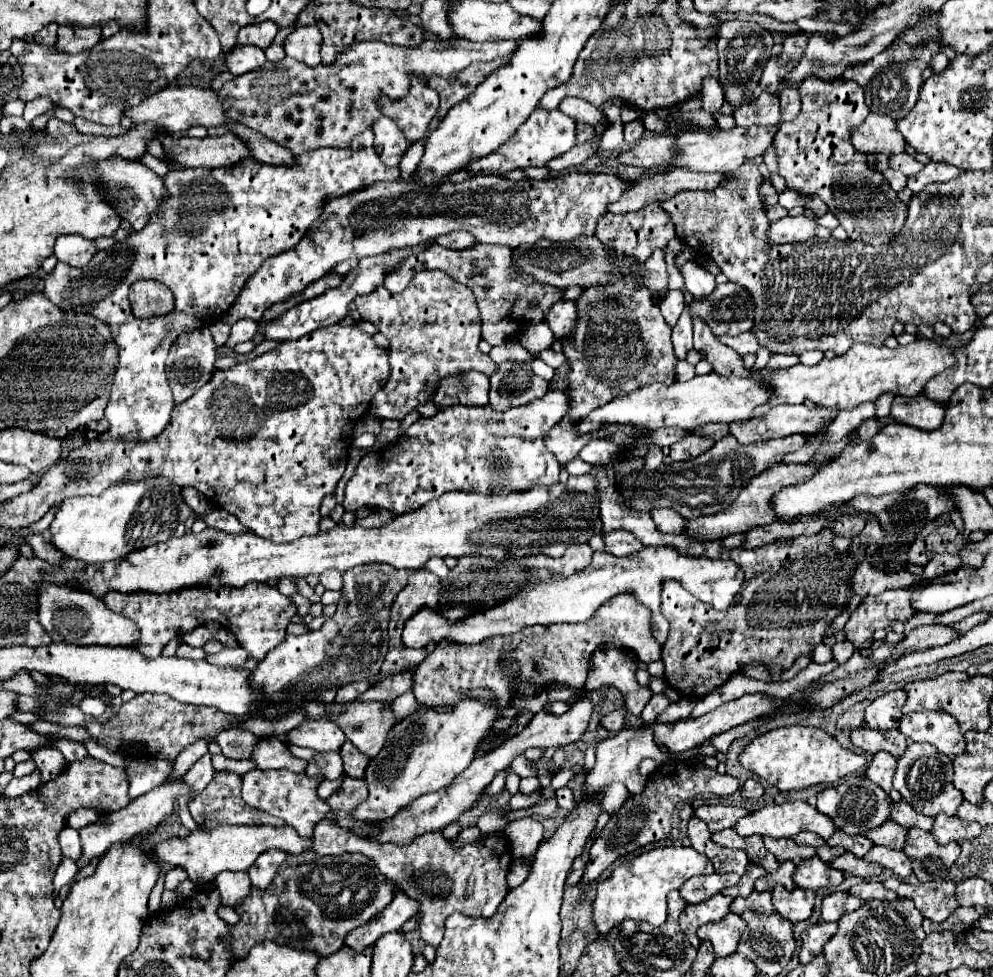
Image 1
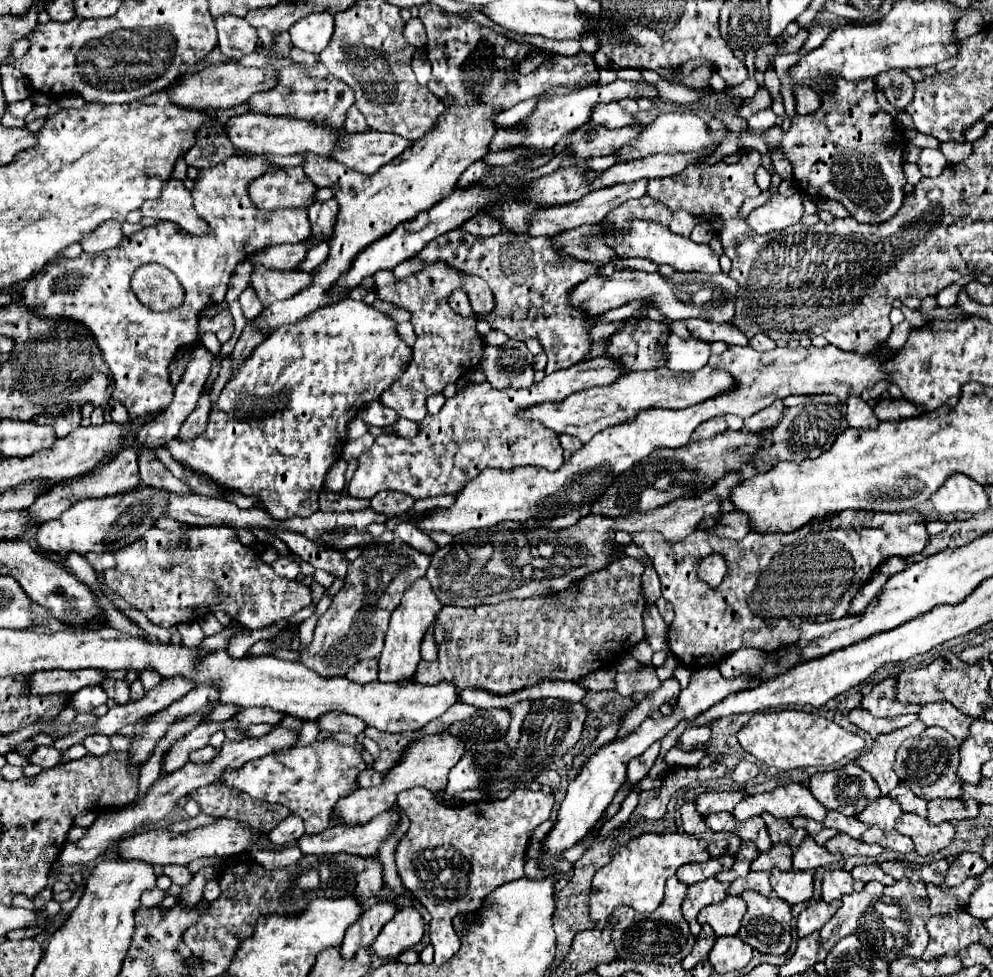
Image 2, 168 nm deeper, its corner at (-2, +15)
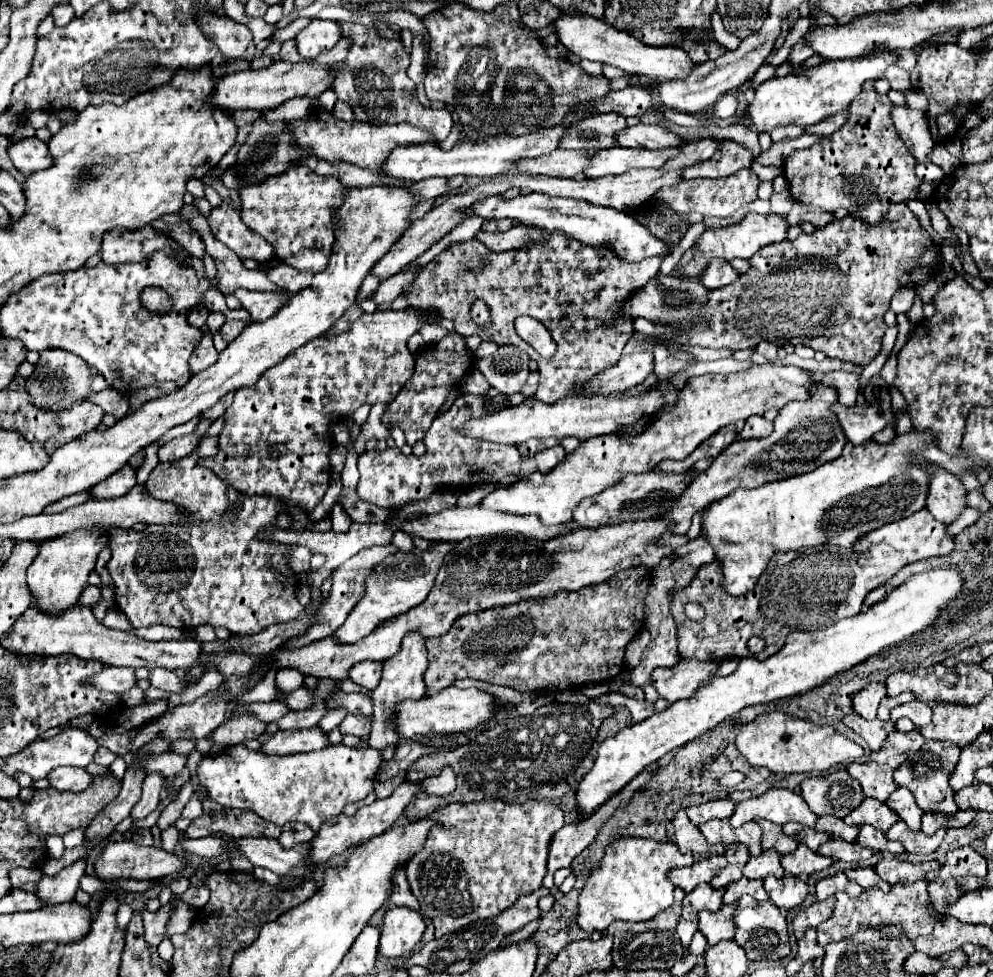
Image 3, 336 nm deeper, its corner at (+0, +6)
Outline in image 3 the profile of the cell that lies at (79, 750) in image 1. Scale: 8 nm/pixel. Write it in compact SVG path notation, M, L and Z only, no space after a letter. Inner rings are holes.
M99 747L97 753L95 753L95 763L103 765L103 767L109 767L113 761L115 761L115 753L111 753L107 747Z

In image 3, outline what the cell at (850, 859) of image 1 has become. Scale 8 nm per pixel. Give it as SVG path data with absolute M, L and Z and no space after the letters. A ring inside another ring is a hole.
M831 839L819 849L821 855L831 857L833 861L863 861L873 855L871 849L861 847L859 843L847 843L841 839Z

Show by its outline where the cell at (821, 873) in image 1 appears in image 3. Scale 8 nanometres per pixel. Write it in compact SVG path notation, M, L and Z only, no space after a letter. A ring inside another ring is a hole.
M799 845L793 853L781 857L781 865L783 865L787 875L795 875L795 877L807 879L809 875L831 867L833 859L831 857L823 857L823 855L815 853L815 851L811 851L809 847L805 847L805 845Z

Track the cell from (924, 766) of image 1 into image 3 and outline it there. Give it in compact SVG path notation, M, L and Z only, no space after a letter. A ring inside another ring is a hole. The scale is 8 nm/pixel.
M925 741L921 751L917 751L909 761L905 761L897 771L895 771L895 783L899 787L907 787L917 805L927 813L955 813L959 807L955 803L955 791L949 787L949 777L959 761L961 749L953 745L951 741Z

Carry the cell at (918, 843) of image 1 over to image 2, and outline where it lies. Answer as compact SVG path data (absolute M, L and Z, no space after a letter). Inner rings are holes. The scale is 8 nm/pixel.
M903 814L897 820L895 830L909 836L921 856L929 856L947 848L955 836L955 828L949 822L933 826L925 818L915 814Z

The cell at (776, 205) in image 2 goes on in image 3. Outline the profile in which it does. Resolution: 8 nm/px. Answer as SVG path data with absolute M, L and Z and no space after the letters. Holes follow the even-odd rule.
M749 213L743 217L741 223L729 225L729 227L721 227L721 229L707 229L699 239L697 239L697 255L695 259L683 269L683 277L697 277L697 273L701 273L701 269L709 263L711 257L719 257L723 261L731 261L735 257L739 259L749 259L753 253L757 253L761 247L769 245L769 243L777 243L783 241L787 237L789 231L789 221L785 215L777 215L777 213L769 213L769 215L759 215L759 213Z

